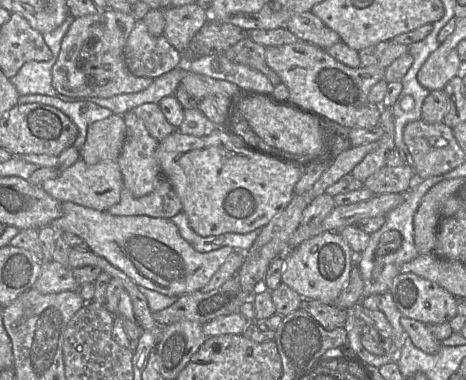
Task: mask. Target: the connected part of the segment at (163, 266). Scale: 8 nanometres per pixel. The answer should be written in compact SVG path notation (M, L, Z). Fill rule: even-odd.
M62 202L62 210L62 216L50 223L51 228L58 233L71 232L79 236L88 244L89 251L105 258L138 286L167 296L179 297L201 290L235 251L224 246L207 253L197 252L166 218L115 216L72 202Z

